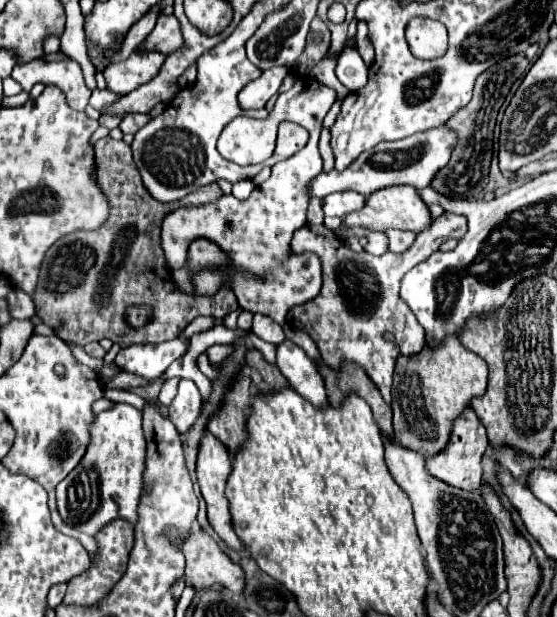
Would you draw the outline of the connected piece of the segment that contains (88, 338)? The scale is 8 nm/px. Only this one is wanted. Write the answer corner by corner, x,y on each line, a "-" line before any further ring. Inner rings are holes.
111,136
101,138
95,142
95,156
97,156
97,170
99,170
99,186
111,204
111,214
99,230
67,234
47,250
47,256
43,260
43,268
41,268
41,276
39,276
39,286
37,286
37,292
33,298
37,316
45,324
55,328
55,332
61,340
85,346
93,340
109,338
111,342
119,344
121,348
127,348
133,344
159,344
165,340
173,340
197,316
213,316
213,318
221,320
229,312
237,310
237,298
231,288
221,288
213,296
189,296
189,294
181,292
179,286
171,278
171,270
167,268
163,248
161,248
161,224
163,224
165,214
179,208
181,204
213,202
223,196
221,188
217,184
207,184
207,186
201,186
199,190
187,194
183,200
163,204
163,202
157,202
143,188
143,182
141,182
135,162
133,162
129,144
125,144
123,140
115,142
-
143,304
149,304
153,308
153,320
147,326
135,330
125,322
125,312
131,306
143,306

